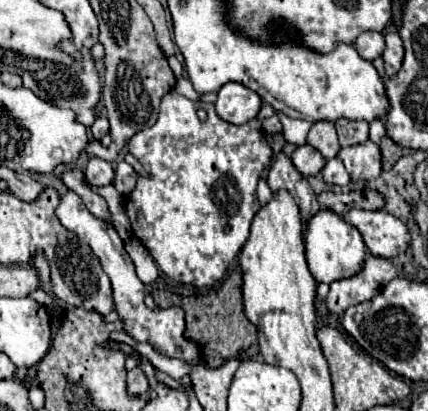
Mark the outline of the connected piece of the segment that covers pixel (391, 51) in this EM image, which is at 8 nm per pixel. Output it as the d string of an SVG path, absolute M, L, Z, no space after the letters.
M387 33L385 41L387 41L387 47L385 47L385 53L383 53L385 73L389 77L393 77L401 69L401 63L403 63L403 41L397 33Z

